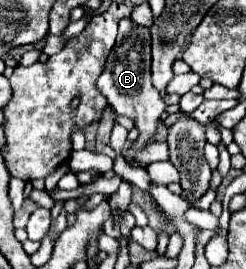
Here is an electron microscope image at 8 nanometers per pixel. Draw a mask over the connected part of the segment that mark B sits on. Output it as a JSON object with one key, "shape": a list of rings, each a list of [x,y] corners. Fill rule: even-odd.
{"shape":[[[124,18],[120,22],[118,40],[116,40],[114,48],[124,48],[124,54],[116,52],[116,50],[110,52],[102,74],[96,78],[96,86],[116,112],[124,112],[128,118],[134,120],[134,128],[140,132],[140,136],[132,142],[132,148],[124,156],[126,162],[134,166],[136,154],[140,150],[144,150],[150,144],[150,140],[154,140],[158,124],[160,124],[160,116],[162,116],[166,104],[162,102],[158,90],[152,84],[152,78],[150,78],[150,30],[142,28],[142,26],[134,26],[128,18]],[[128,38],[138,38],[138,42],[130,42]]]}

